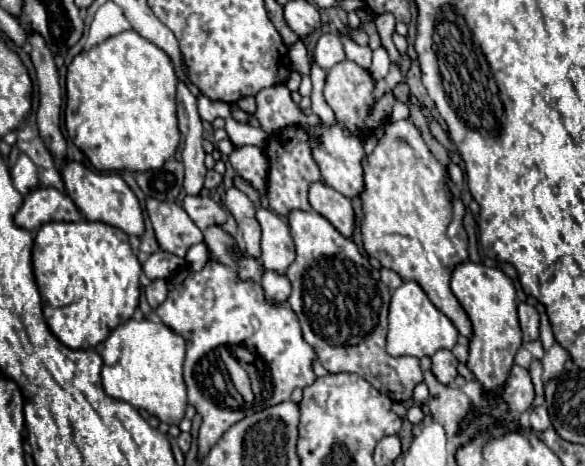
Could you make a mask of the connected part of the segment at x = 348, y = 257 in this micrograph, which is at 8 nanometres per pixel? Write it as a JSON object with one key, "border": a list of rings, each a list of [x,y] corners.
{"border":[[[290,212],[288,224],[296,244],[296,260],[286,272],[292,284],[288,304],[300,320],[304,340],[314,348],[322,366],[328,372],[360,374],[392,402],[410,400],[414,386],[420,384],[424,376],[418,358],[392,358],[386,352],[388,286],[372,278],[374,268],[368,258],[318,212]]]}

